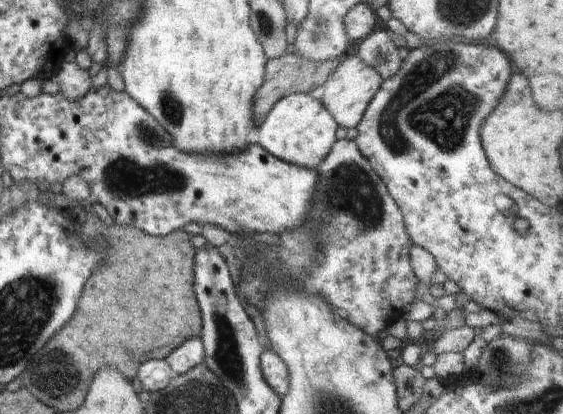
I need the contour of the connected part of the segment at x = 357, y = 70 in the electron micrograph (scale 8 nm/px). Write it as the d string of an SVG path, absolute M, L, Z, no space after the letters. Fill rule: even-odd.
M358 54L346 55L341 58L338 67L330 74L321 91L317 93L317 97L328 110L328 113L336 120L338 126L352 129L360 123L362 114L366 111L374 94L380 89L382 82L381 75L378 75L374 68L365 64Z

